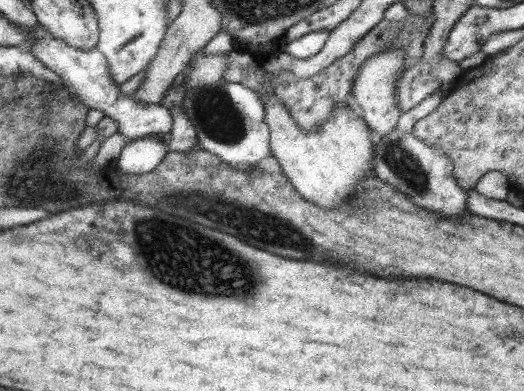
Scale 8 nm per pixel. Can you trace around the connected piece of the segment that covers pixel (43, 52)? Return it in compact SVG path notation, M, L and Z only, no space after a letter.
M45 36L30 45L23 44L23 49L35 55L41 64L59 76L60 86L65 87L83 106L89 110L99 109L105 117L114 120L117 123L117 132L123 134L126 141L155 135L167 142L172 123L169 111L161 104L143 104L122 95L119 86L111 82L113 78L109 76L110 72L104 56L95 47L82 51L70 47L62 40Z

